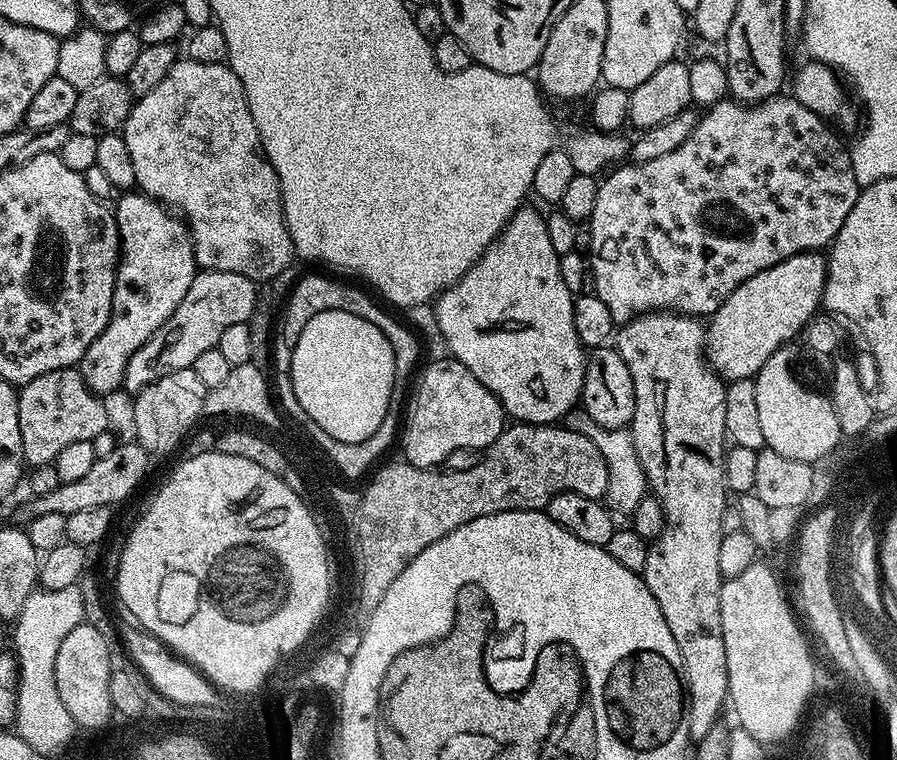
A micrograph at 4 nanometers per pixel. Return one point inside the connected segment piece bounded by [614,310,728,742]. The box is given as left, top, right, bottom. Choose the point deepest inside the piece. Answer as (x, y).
(679, 432)

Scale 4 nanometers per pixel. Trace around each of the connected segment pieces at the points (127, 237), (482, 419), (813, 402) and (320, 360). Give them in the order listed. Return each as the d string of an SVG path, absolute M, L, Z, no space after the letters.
M128 190L121 196L114 204L120 231L120 263L116 265L112 313L106 330L94 338L78 365L84 381L97 394L123 385L126 362L178 310L178 302L186 298L186 290L190 290L198 271L192 233L179 215L139 190Z
M455 358L447 359L434 361L424 373L423 371L419 373L420 381L418 381L418 376L414 391L406 404L406 415L402 420L403 459L419 468L435 468L443 465L447 461L444 459L451 452L460 452L463 448L482 450L493 444L503 434L506 427L506 413L498 402L498 398L490 394L490 390L486 390L486 386L482 386L482 382L478 382L478 378L474 378L474 374L466 370L466 366L459 364Z
M795 343L782 345L778 350L774 350L774 354L770 354L770 358L766 358L762 370L756 372L754 394L758 401L758 419L762 426L762 438L767 447L786 458L817 462L816 460L822 459L823 456L830 455L842 443L840 423L838 414L834 414L832 401L827 395L820 393L819 396L818 393L811 392L806 385L800 384L799 378L792 373L792 363L796 360L796 348Z
M326 310L322 314L314 314L310 322L298 334L298 342L292 348L292 385L294 394L306 410L308 419L318 422L330 438L338 438L338 442L357 444L366 442L378 426L382 426L382 418L386 418L390 406L390 394L394 386L394 362L396 355L382 330L374 326L374 322L366 322L366 318L358 318L358 314L346 314L346 310Z

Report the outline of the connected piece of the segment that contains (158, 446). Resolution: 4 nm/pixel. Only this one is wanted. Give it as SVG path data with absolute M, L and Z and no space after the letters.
M192 367L183 368L182 370L174 370L170 374L166 374L162 378L158 378L158 382L154 382L145 388L143 392L135 397L136 400L132 404L132 424L136 427L135 439L147 450L153 457L164 456L167 452L172 452L176 448L176 443L180 439L187 437L193 431L195 422L199 416L205 415L204 400L208 397L209 389L202 386L198 374L194 374Z

